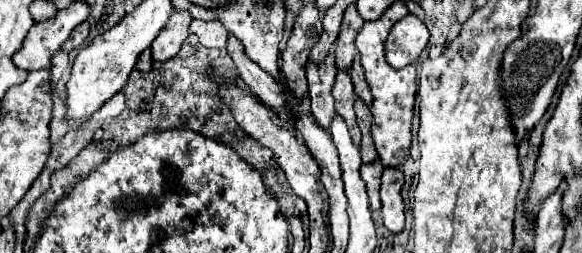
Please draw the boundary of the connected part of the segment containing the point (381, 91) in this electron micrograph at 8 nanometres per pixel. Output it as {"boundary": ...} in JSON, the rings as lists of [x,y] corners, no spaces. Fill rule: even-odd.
{"boundary":[[[375,21],[363,23],[355,39],[355,47],[361,55],[365,79],[373,93],[373,105],[371,105],[373,143],[385,167],[401,167],[409,157],[409,145],[411,145],[411,119],[413,119],[413,103],[415,103],[415,91],[417,91],[415,87],[417,69],[413,65],[405,69],[393,69],[385,61],[385,51],[383,51],[383,43],[379,43],[379,27],[375,27]]]}

